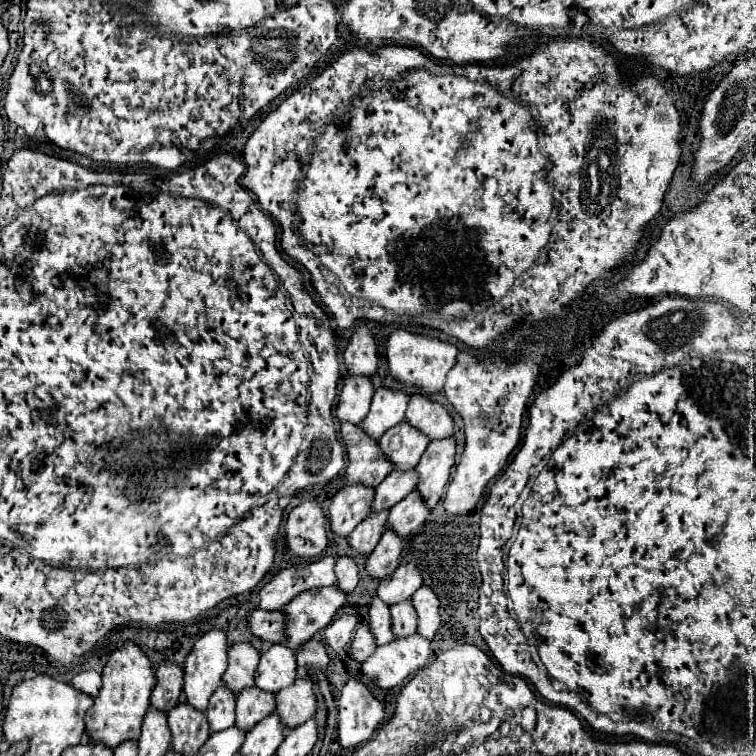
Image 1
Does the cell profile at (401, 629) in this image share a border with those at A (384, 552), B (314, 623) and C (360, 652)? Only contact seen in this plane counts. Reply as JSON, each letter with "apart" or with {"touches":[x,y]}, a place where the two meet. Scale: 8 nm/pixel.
{"A":"apart","B":"apart","C":"apart"}

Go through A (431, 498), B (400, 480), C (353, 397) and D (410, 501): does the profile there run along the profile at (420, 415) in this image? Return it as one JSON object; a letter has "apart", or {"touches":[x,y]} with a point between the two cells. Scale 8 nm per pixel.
{"A":{"touches":[441,439]},"B":"apart","C":"apart","D":"apart"}

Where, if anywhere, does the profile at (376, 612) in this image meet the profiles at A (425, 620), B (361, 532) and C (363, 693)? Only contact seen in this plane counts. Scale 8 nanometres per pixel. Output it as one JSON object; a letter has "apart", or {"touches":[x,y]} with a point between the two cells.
{"A":"apart","B":"apart","C":"apart"}

